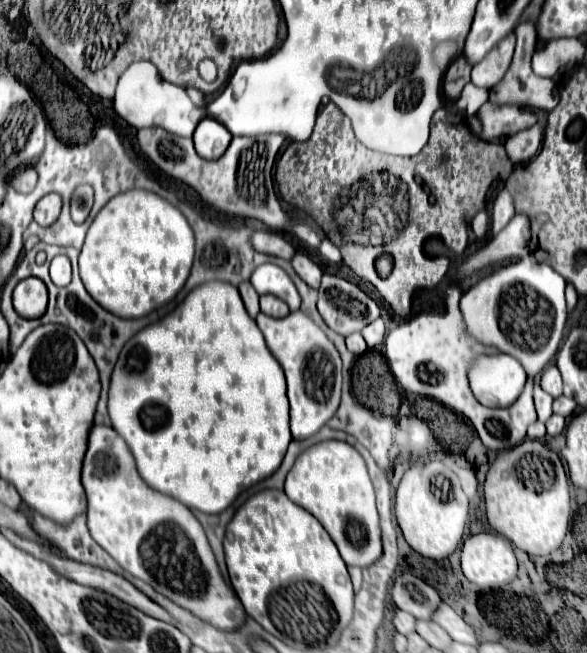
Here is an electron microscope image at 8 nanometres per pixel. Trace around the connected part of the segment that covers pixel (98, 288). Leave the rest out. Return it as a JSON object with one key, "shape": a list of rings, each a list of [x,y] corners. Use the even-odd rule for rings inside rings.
{"shape":[[[131,189],[115,195],[93,219],[79,255],[79,273],[85,289],[101,307],[113,315],[137,319],[181,291],[193,253],[195,239],[185,215],[151,191]]]}

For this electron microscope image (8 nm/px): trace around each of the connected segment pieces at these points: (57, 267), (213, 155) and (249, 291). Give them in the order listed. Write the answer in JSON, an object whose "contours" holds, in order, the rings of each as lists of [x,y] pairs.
{"contours":[[[[59,255],[51,261],[51,281],[57,287],[65,287],[71,283],[71,263],[67,255]]],[[[205,117],[193,133],[195,149],[203,159],[219,159],[229,147],[231,133],[211,117]]],[[[245,281],[245,283],[239,285],[239,293],[243,297],[243,303],[245,303],[247,313],[251,317],[255,317],[259,313],[259,295],[257,295],[257,291],[253,289],[253,285],[249,281]]]]}

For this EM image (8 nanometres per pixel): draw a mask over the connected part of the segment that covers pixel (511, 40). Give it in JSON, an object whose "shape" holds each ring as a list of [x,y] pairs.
{"shape":[[[511,33],[509,37],[501,39],[501,43],[497,43],[497,47],[493,47],[489,55],[485,55],[485,59],[473,65],[471,83],[477,87],[485,87],[485,89],[495,87],[511,65],[513,49],[515,49],[515,35]]]}

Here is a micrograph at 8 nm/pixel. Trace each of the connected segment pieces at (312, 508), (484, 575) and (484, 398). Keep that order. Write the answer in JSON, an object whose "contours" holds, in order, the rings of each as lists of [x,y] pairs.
{"contours":[[[[321,441],[305,449],[287,475],[285,493],[325,527],[347,565],[367,567],[381,557],[375,491],[365,461],[355,447],[345,441]]],[[[477,533],[465,539],[461,549],[465,577],[485,589],[511,583],[517,575],[517,559],[511,543],[499,533]]],[[[505,353],[481,355],[469,371],[471,391],[485,407],[509,407],[525,387],[527,373],[521,363]]]]}

